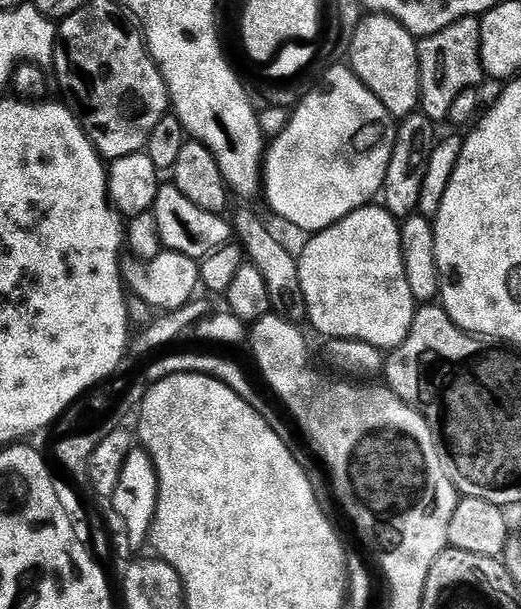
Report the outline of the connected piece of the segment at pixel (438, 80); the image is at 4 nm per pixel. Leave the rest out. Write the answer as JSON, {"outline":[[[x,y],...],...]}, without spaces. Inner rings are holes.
{"outline":[[[462,18],[449,28],[441,28],[419,43],[419,104],[422,113],[436,124],[446,123],[457,96],[466,89],[476,89],[485,75],[481,64],[481,28],[479,18]]]}

